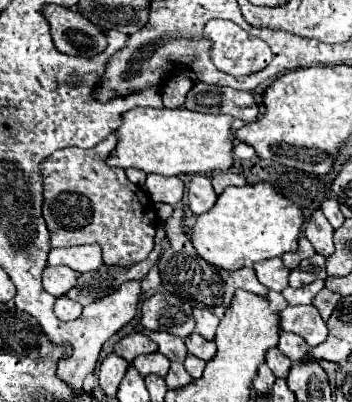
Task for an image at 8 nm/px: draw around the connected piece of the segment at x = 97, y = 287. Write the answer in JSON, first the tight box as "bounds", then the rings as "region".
{"bounds":[66,226,164,306],"region":[[[158,226],[158,232],[156,232],[156,242],[154,242],[154,250],[150,252],[150,256],[134,266],[126,266],[126,268],[120,268],[120,266],[100,266],[98,270],[92,270],[92,272],[86,272],[86,274],[80,274],[78,276],[78,284],[66,294],[68,298],[80,302],[82,306],[98,300],[98,298],[104,298],[108,294],[112,294],[116,288],[120,288],[124,282],[128,280],[140,280],[148,274],[148,270],[154,266],[154,262],[158,260],[160,256],[160,240],[164,238],[164,230],[162,226]]]}

